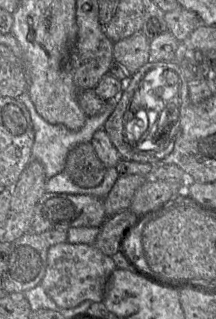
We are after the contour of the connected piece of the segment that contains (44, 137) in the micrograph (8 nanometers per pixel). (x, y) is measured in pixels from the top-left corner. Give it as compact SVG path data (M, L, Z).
M27 93L20 95L18 99L28 109L33 124L34 141L32 145L32 159L38 160L43 165L47 179L64 170L67 154L75 145L84 142L91 142L94 133L103 128L106 120L113 112L117 102L117 98L105 100L106 104L103 111L94 116L87 116L83 127L77 131L73 131L63 125L51 124L44 120L37 112Z

